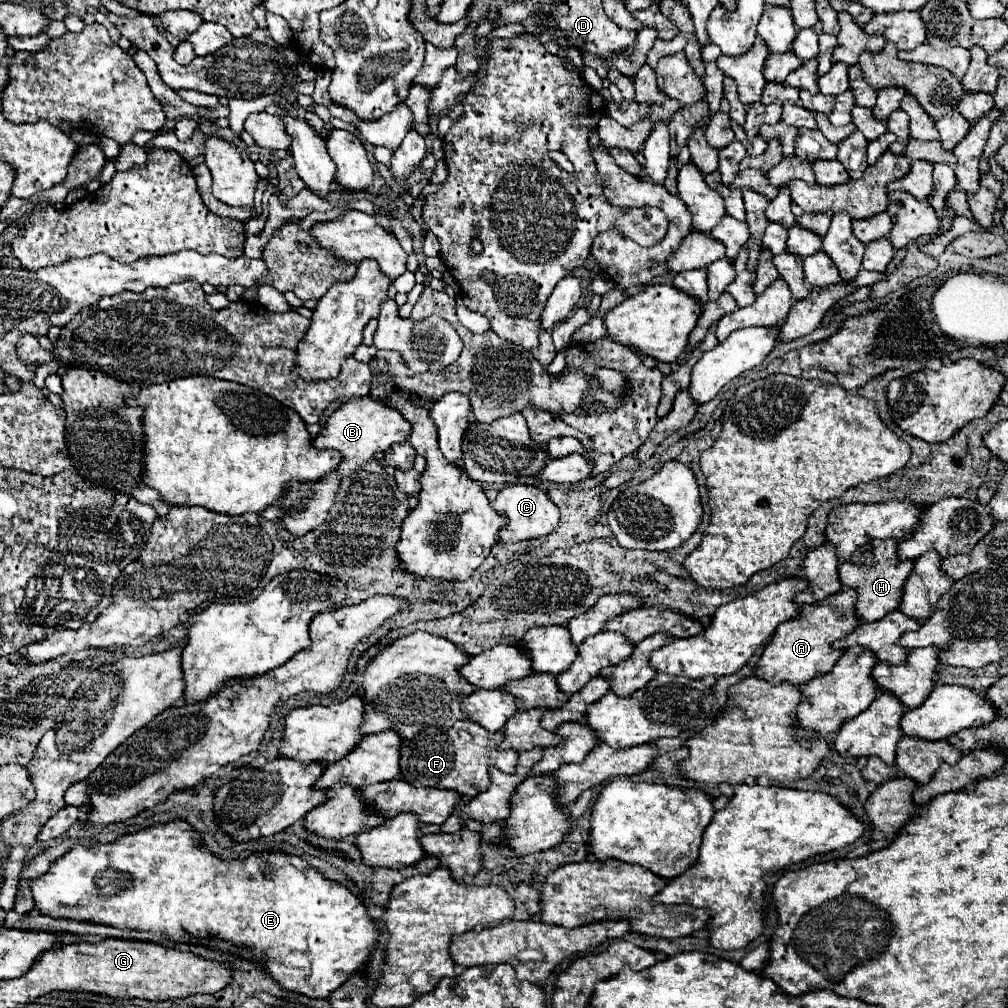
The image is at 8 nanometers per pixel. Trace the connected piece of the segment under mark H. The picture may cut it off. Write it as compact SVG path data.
M876 539L874 543L874 565L870 569L866 569L860 563L842 563L838 567L838 579L842 583L842 587L854 589L858 593L858 601L856 601L856 615L860 615L860 621L878 621L884 615L888 615L890 611L898 609L900 599L902 599L902 587L904 581L908 579L914 563L912 561L900 561L896 557L896 547L898 543L894 539Z

